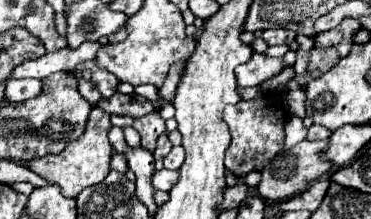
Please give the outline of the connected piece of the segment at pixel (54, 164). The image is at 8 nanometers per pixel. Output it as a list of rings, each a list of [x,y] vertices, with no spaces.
[[[94,108],[90,112],[88,124],[86,124],[86,132],[76,142],[72,142],[70,146],[66,146],[62,154],[30,160],[28,168],[32,168],[36,174],[40,174],[42,178],[46,178],[48,182],[58,184],[62,188],[64,196],[76,198],[82,192],[82,188],[86,188],[90,184],[98,184],[98,182],[102,182],[108,176],[110,160],[112,160],[112,144],[108,140],[110,128],[112,128],[110,116],[104,110]]]

